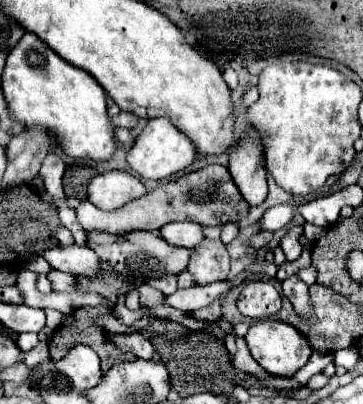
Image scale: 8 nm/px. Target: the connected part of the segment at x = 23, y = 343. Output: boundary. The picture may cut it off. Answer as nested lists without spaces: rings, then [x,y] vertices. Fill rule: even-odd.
[[[24,332],[24,334],[20,334],[20,338],[18,338],[18,346],[20,346],[22,352],[32,350],[36,344],[38,344],[38,334],[34,334],[34,332]]]

